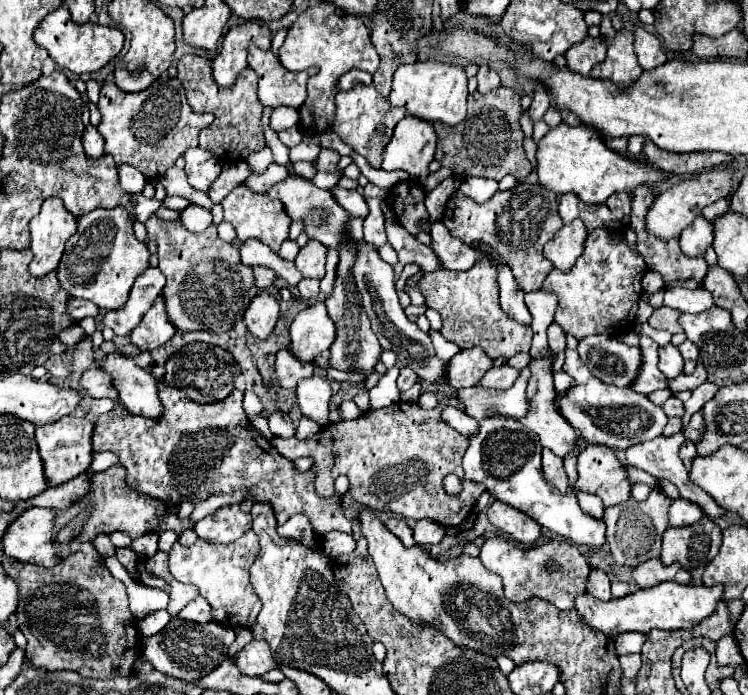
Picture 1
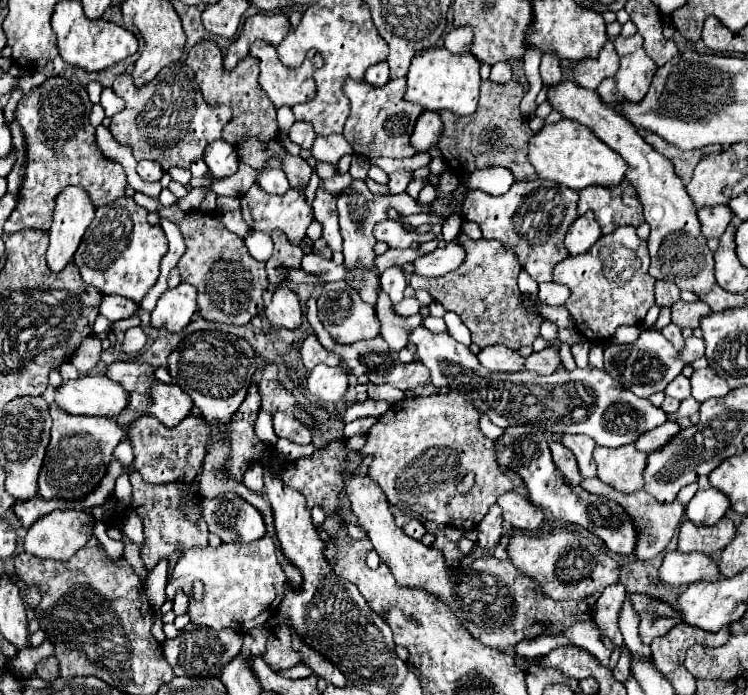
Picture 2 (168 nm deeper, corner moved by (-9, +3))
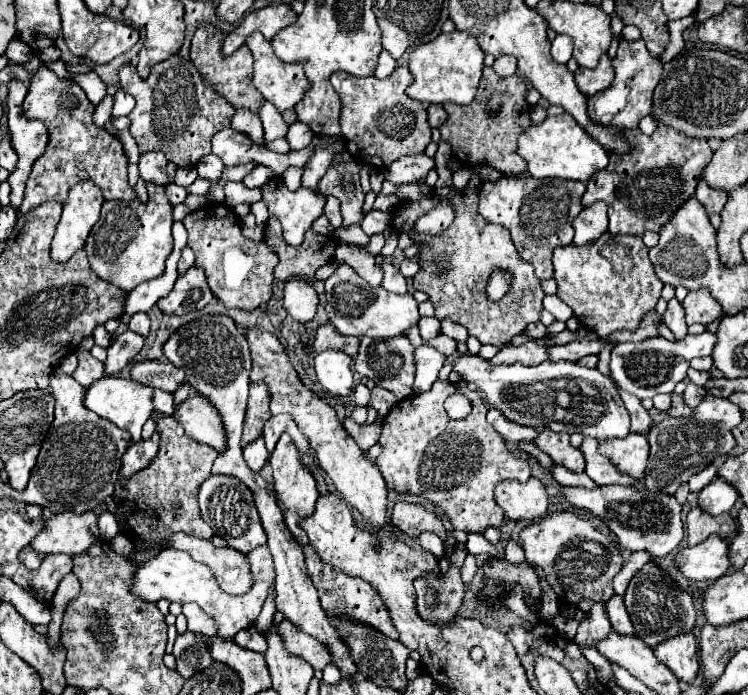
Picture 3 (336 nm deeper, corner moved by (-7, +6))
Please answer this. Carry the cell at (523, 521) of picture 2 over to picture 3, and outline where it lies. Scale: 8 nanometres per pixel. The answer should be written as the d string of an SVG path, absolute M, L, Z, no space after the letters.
M529 478L527 482L509 480L495 488L495 502L511 520L535 520L545 516L549 496L537 478Z

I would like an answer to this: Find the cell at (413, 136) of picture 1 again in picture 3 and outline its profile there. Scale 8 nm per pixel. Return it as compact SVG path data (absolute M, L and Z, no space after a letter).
M431 104L429 106L429 124L431 124L431 128L439 128L445 120L447 120L445 108L437 106L437 104Z

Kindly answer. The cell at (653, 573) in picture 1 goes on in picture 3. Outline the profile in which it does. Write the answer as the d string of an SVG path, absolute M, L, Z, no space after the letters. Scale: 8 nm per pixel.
M713 534L705 542L681 550L675 556L675 562L689 580L715 582L717 578L725 576L727 570L731 568L727 554L729 554L729 542Z

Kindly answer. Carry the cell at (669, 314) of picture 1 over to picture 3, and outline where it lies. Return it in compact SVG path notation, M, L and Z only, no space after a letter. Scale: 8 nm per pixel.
M705 288L689 292L687 298L683 300L683 306L687 314L687 324L695 324L695 322L711 324L723 314L721 304L717 304L717 300Z

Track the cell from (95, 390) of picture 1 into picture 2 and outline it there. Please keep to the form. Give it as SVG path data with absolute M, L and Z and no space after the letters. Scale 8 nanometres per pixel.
M111 363L107 367L107 377L123 385L129 393L147 393L149 385L157 381L153 367L145 363Z

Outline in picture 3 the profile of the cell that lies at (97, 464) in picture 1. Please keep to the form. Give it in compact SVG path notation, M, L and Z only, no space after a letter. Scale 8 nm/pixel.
M119 376L101 378L101 380L97 380L93 386L87 388L85 406L87 406L91 412L99 414L101 418L111 420L115 426L125 428L125 430L131 434L133 442L137 442L143 424L145 424L145 422L151 418L151 414L155 412L155 408L153 408L153 388L151 388L151 386L145 386L145 384L139 384L139 382L135 382L135 380L119 378Z

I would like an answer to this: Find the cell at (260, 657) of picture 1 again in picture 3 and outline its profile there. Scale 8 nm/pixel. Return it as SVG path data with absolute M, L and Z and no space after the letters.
M287 618L279 624L278 632L285 646L287 646L287 650L291 654L305 658L315 670L323 670L327 664L331 664L329 648L323 642L319 642L317 638L301 632Z

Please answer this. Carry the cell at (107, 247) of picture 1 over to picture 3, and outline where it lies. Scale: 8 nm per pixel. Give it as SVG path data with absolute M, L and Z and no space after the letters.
M147 182L149 200L143 204L137 202L121 202L121 200L105 200L101 208L101 218L93 226L85 250L89 254L89 264L93 270L109 284L119 286L121 290L131 292L141 282L153 280L165 268L165 258L173 250L171 224L173 220L173 204L165 194L165 186Z

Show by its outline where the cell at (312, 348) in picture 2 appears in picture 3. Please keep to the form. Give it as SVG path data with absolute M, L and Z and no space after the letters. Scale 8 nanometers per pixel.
M327 322L327 324L323 324L323 326L317 330L313 348L315 348L315 352L329 350L329 348L345 350L345 352L351 354L351 358L355 358L355 356L357 356L357 350L359 350L359 338L343 336L343 334L339 334L339 332Z

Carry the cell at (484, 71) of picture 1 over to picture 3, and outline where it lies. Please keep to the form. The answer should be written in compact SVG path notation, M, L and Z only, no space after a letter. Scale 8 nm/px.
M499 56L493 64L493 70L499 76L513 76L517 72L517 62L513 56Z

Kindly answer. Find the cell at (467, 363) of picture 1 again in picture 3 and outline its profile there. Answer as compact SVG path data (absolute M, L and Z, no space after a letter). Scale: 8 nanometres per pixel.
M527 342L523 346L503 346L501 352L491 360L491 364L523 364L537 366L549 360L547 346L539 346L535 342Z

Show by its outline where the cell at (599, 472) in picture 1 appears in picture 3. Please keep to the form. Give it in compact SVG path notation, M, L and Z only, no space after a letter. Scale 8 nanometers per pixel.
M631 432L625 438L609 438L599 442L601 454L605 454L619 470L625 474L641 480L647 466L649 456L649 442L643 434Z

